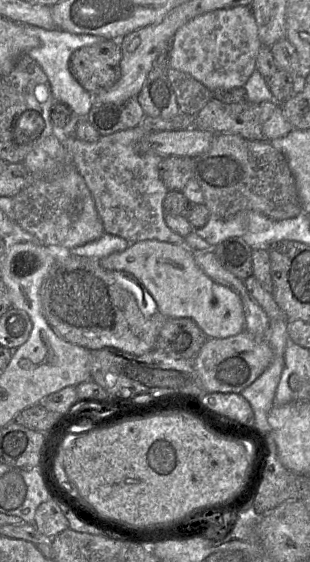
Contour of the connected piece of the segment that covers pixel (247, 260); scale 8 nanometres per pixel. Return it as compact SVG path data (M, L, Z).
M231 237L213 247L219 263L241 280L253 274L253 249L240 237Z

